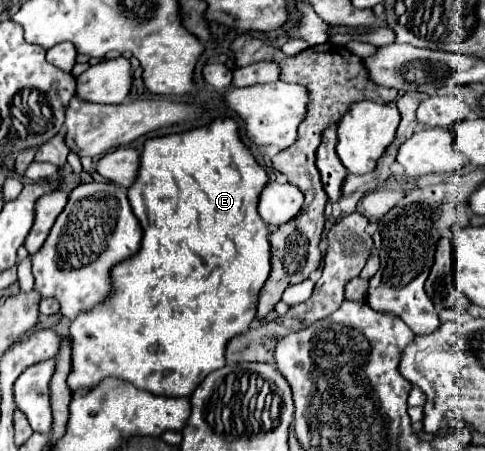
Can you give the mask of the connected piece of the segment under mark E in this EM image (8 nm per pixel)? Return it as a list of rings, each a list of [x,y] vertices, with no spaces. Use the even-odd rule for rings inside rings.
[[[217,118],[209,126],[201,126],[201,128],[195,128],[195,130],[189,130],[189,132],[171,134],[171,136],[163,136],[163,138],[153,138],[153,140],[145,142],[145,150],[141,154],[139,176],[137,176],[135,184],[127,190],[131,210],[133,210],[135,218],[139,220],[139,224],[143,228],[141,248],[131,258],[127,258],[127,260],[119,262],[117,266],[113,266],[113,272],[111,272],[113,288],[111,288],[109,296],[105,298],[105,302],[99,302],[97,306],[93,306],[87,312],[79,312],[79,316],[71,322],[73,370],[67,378],[71,390],[93,388],[101,380],[113,376],[113,378],[119,378],[119,380],[125,380],[125,382],[133,384],[139,390],[147,390],[151,394],[171,396],[171,398],[187,398],[187,396],[193,394],[193,390],[199,386],[199,382],[209,372],[225,366],[225,346],[231,338],[241,336],[249,330],[249,326],[251,326],[251,322],[255,320],[255,314],[257,314],[257,300],[259,300],[261,286],[269,278],[269,270],[271,270],[269,232],[267,232],[265,222],[257,214],[257,198],[259,198],[259,192],[263,190],[263,186],[267,184],[267,180],[269,180],[267,172],[255,162],[249,148],[241,142],[241,138],[237,134],[237,124],[231,118]]]

